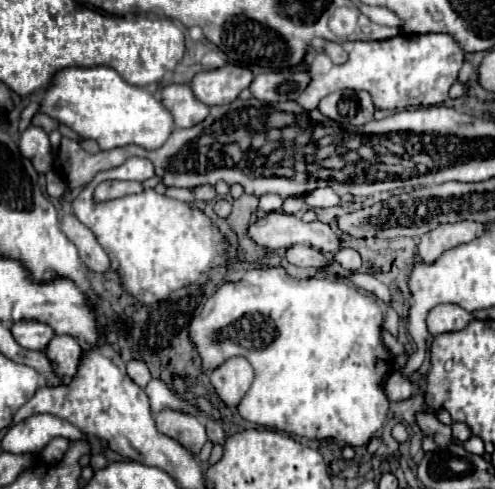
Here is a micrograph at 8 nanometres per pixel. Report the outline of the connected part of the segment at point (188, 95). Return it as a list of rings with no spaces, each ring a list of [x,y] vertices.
[[[167,85],[159,91],[159,99],[173,115],[175,127],[193,127],[209,113],[209,107],[195,99],[189,85]]]

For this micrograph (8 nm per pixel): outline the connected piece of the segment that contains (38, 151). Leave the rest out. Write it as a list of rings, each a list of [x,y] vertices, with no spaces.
[[[29,125],[19,139],[19,149],[23,153],[23,157],[35,161],[35,165],[41,163],[41,159],[45,155],[49,155],[49,135],[41,129],[41,127],[33,127]]]

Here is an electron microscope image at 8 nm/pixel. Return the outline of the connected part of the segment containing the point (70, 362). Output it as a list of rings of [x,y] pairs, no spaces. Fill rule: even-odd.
[[[55,335],[45,347],[45,355],[55,375],[59,375],[61,379],[67,379],[75,375],[79,359],[83,357],[83,347],[71,335]]]

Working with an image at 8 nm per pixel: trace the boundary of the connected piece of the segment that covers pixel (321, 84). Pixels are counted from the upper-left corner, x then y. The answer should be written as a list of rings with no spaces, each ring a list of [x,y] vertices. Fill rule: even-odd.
[[[399,35],[387,41],[355,41],[343,45],[349,53],[347,63],[333,65],[327,73],[311,75],[311,83],[297,97],[297,103],[311,111],[319,101],[337,89],[363,89],[371,95],[377,109],[407,109],[419,105],[441,105],[449,89],[459,81],[463,49],[451,35]]]

